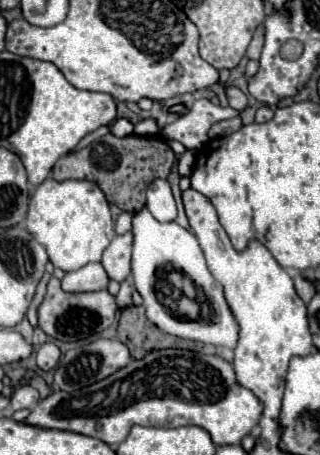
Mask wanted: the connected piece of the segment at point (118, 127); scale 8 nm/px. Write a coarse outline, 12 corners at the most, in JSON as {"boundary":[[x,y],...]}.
{"boundary":[[118,118],[110,126],[117,137],[133,134],[134,125],[126,118]]}

